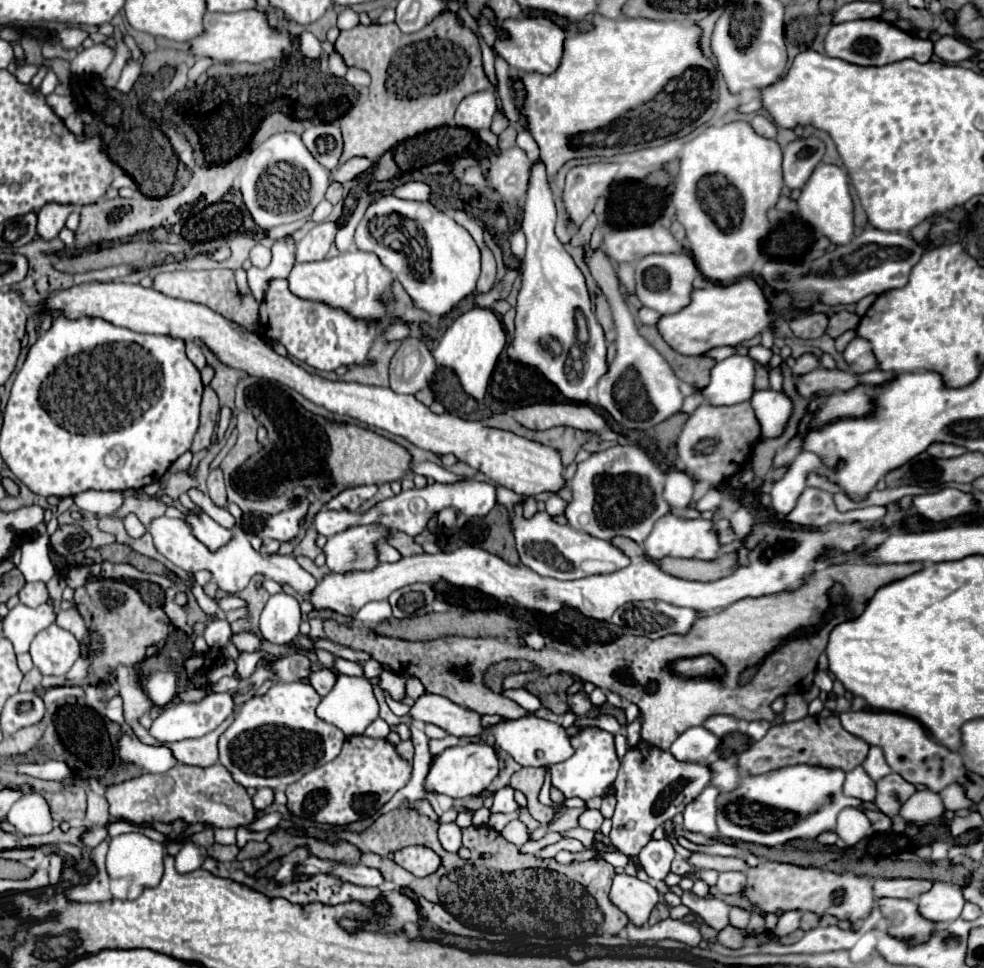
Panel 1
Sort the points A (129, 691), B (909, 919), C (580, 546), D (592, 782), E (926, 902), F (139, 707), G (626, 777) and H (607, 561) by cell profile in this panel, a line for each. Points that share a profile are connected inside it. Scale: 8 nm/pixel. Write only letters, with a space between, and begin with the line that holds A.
A F
B
C H
D
E
G

